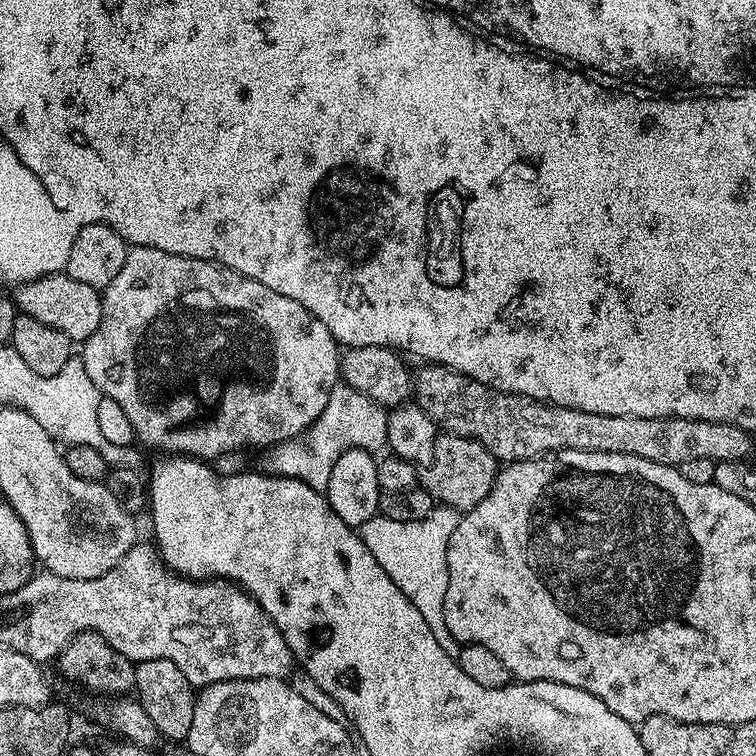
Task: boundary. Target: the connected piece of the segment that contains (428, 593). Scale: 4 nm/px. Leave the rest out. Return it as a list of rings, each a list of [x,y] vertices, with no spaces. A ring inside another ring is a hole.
[[[443,506],[433,507],[426,518],[418,522],[394,522],[390,518],[379,514],[371,516],[361,528],[360,537],[364,540],[366,550],[378,558],[378,566],[390,574],[390,582],[414,602],[418,614],[434,630],[434,638],[438,638],[438,646],[446,650],[456,658],[461,649],[460,643],[446,630],[446,614],[444,613],[444,603],[446,602],[446,586],[450,582],[448,573],[448,547],[450,546],[450,534],[458,526],[461,513],[454,508]]]

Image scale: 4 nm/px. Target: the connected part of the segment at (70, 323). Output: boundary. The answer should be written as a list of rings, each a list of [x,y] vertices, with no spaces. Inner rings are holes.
[[[55,272],[49,276],[38,277],[28,283],[19,285],[15,289],[14,299],[16,307],[23,315],[30,318],[38,318],[38,322],[46,322],[46,326],[54,326],[54,330],[62,330],[74,342],[83,342],[98,330],[98,324],[102,322],[102,302],[101,293],[94,286],[86,286],[86,282],[78,282],[70,278],[64,272]]]

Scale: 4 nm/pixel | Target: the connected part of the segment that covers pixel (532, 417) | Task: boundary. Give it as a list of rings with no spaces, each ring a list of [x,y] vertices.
[[[424,362],[419,366],[421,368],[415,369],[412,377],[415,404],[436,423],[437,429],[476,440],[500,462],[534,460],[545,452],[563,448],[634,454],[638,458],[650,458],[650,462],[673,466],[690,458],[747,461],[752,452],[753,433],[726,422],[683,420],[677,416],[634,418],[579,412],[487,388],[482,382],[441,364]]]

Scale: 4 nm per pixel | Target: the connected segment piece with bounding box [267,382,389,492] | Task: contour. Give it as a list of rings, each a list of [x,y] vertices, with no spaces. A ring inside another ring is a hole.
[[[338,382],[330,390],[326,410],[318,414],[318,418],[305,432],[299,432],[294,438],[283,440],[275,445],[268,456],[267,471],[273,476],[290,476],[293,480],[306,482],[316,492],[324,492],[330,482],[330,470],[334,470],[334,462],[342,458],[342,454],[351,448],[364,448],[375,453],[376,448],[384,448],[388,442],[389,409],[383,404],[366,398],[349,384]]]

